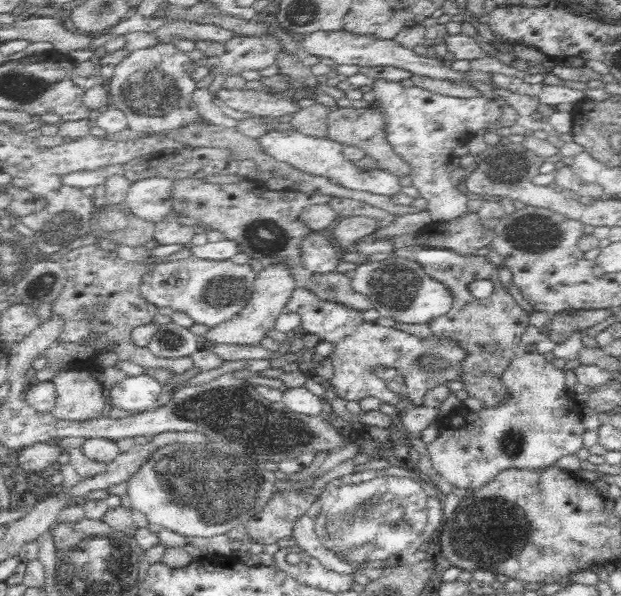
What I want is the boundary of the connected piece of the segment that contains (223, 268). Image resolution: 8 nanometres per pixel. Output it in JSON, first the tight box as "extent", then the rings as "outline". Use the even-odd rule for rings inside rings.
{"extent":[138,257,258,328],"outline":[[[189,257],[185,260],[168,260],[155,265],[154,269],[145,273],[138,294],[159,308],[169,306],[174,311],[186,312],[197,324],[205,324],[209,328],[230,319],[238,313],[252,295],[258,268],[251,263],[235,265],[230,260],[211,261],[208,259]]]}

